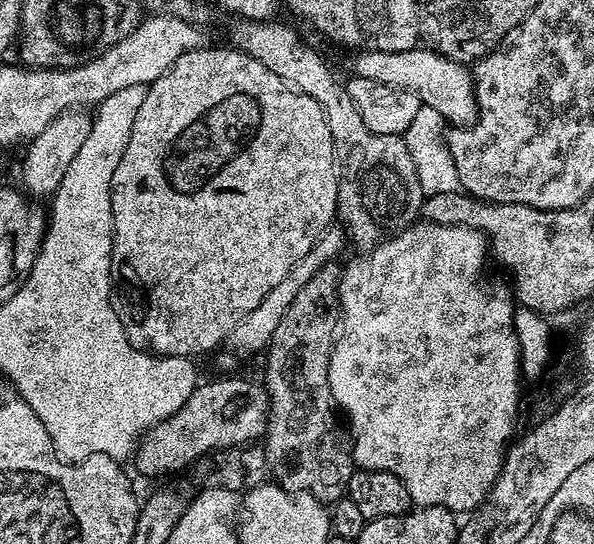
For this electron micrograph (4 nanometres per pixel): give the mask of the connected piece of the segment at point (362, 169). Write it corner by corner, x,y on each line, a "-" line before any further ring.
241,21
238,22
237,39
240,50
247,52
255,61
267,65
271,73
284,79
290,87
297,88
307,97
311,97
323,109
323,117
327,117
327,129
331,129
333,142
333,158
339,168
337,180
337,213
343,224
348,238
358,243
358,248
372,249
378,243
394,236
406,227
418,222
421,215
423,194
421,195
421,182
423,176
418,171
411,153
407,149
404,138
400,135
380,135
372,132
363,123
359,109
355,107
344,82
333,76
333,71
321,60
321,55
309,43
301,40
299,32
291,27
284,27
281,23
271,21

